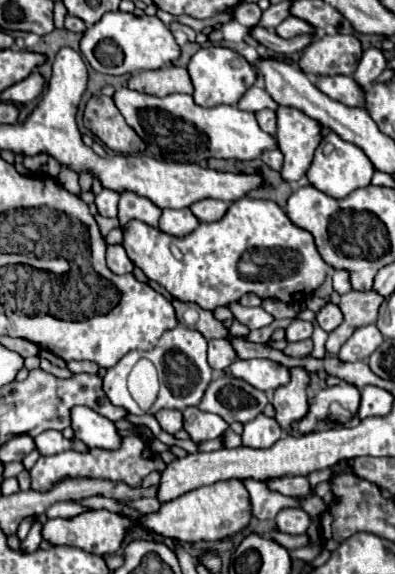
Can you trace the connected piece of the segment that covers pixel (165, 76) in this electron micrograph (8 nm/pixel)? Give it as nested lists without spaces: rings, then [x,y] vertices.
[[[167,65],[155,71],[141,71],[129,77],[129,89],[165,97],[171,93],[193,93],[193,83],[185,67]]]

